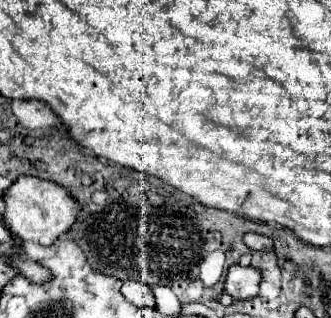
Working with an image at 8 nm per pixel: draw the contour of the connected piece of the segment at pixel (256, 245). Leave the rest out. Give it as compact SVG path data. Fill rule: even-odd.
M245 233L243 237L245 245L255 249L255 251L271 251L273 249L273 239L267 235L259 235L259 233Z

